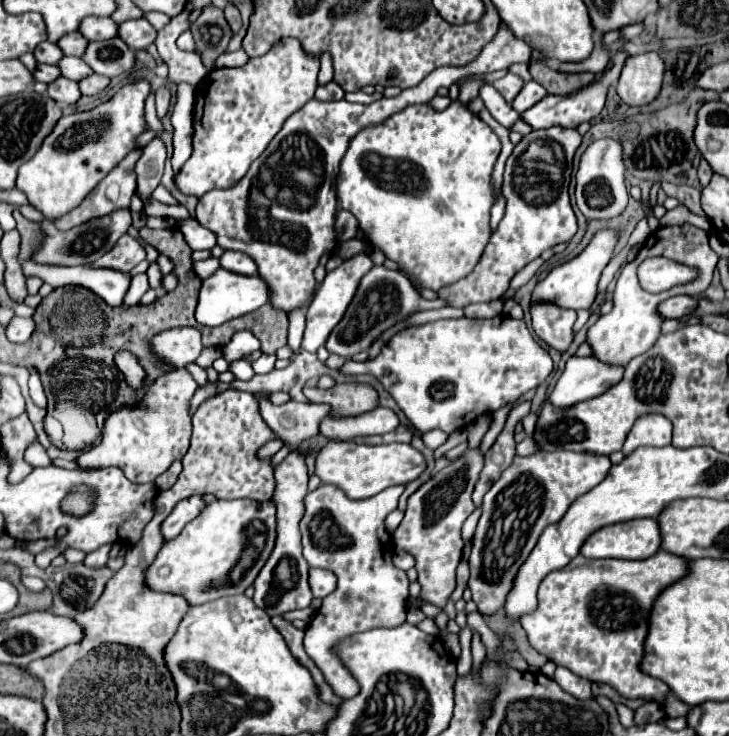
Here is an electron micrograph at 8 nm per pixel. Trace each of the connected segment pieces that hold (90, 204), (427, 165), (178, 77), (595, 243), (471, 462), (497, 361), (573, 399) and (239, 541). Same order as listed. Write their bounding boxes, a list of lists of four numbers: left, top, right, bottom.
[[51,149,141,229],[337,101,501,291],[155,9,207,85],[533,227,621,309],[393,447,485,607],[343,315,553,435],[549,355,625,407],[147,499,277,605]]

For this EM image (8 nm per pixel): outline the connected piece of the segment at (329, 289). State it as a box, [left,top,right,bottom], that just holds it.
[301,253,373,353]

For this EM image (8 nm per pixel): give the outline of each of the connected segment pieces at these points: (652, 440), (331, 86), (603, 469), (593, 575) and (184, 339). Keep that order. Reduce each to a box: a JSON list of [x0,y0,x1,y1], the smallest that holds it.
[[621,413,671,455],[315,83,345,101],[469,451,611,615],[521,549,689,705],[151,327,203,367]]

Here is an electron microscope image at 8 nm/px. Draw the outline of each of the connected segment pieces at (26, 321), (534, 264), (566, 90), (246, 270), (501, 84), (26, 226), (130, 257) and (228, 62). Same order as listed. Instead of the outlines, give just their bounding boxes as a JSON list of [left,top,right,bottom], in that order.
[[7,317,35,343],[511,257,543,289],[529,61,595,95],[221,251,257,275],[493,71,525,103],[13,209,45,257],[95,235,145,271],[215,51,249,67]]

